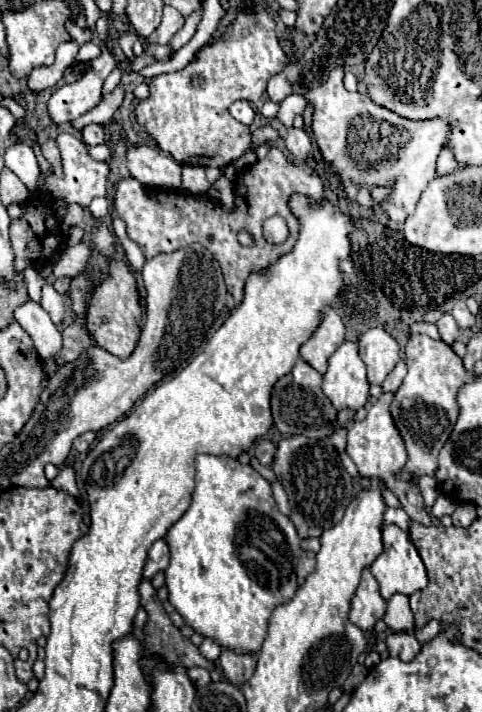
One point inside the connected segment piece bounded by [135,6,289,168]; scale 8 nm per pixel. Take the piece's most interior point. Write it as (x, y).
(187, 113)

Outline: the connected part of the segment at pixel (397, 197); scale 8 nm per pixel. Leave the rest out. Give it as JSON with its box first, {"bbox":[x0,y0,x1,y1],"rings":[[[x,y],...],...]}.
{"bbox":[309,66,451,222],"rings":[[[337,66],[329,72],[327,82],[319,90],[309,92],[313,102],[313,134],[325,162],[333,164],[345,182],[345,194],[355,200],[359,186],[391,184],[391,200],[383,202],[383,212],[393,222],[405,222],[415,210],[421,192],[437,176],[437,156],[447,144],[451,126],[441,118],[409,120],[379,104],[365,92],[349,92],[343,86],[345,68]]]}

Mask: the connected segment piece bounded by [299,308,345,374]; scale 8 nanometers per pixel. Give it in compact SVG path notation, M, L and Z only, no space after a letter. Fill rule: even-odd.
M329 308L325 312L325 318L321 322L321 326L317 328L317 332L301 346L299 356L317 372L325 374L327 370L327 360L329 354L333 354L333 350L337 350L337 346L345 340L345 326L341 322L341 318L335 314L333 308Z

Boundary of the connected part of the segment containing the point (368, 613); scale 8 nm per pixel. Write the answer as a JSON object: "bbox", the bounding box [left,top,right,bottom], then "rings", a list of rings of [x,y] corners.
{"bbox":[349,568,385,630],"rings":[[[369,568],[363,570],[361,584],[351,598],[351,610],[349,610],[349,620],[357,624],[361,630],[371,630],[377,620],[381,620],[385,614],[385,600],[379,594],[377,580],[369,572]]]}

